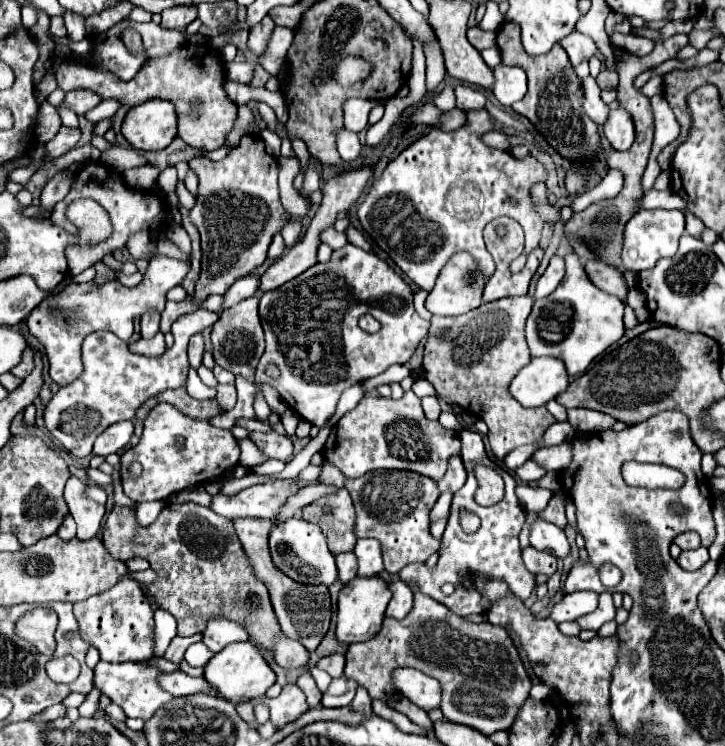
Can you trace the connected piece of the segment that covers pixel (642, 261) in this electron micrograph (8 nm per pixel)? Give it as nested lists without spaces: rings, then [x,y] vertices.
[[[640,210],[624,228],[622,264],[628,270],[642,272],[654,268],[660,258],[672,258],[678,250],[678,240],[684,234],[684,212],[682,210]]]

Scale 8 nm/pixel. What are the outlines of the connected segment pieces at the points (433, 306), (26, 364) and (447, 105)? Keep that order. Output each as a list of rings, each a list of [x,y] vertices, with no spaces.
[[[456,252],[448,264],[442,268],[434,288],[428,292],[426,298],[426,308],[436,314],[436,316],[460,316],[466,314],[474,308],[478,308],[482,304],[482,290],[484,290],[486,278],[480,272],[480,266],[476,264],[476,260],[472,260],[472,256],[468,256],[468,252]]]
[[[26,348],[24,356],[22,356],[22,362],[16,368],[12,368],[12,374],[18,376],[18,378],[26,378],[32,370],[34,370],[34,350]]]
[[[446,86],[442,92],[438,92],[436,96],[434,96],[434,104],[440,108],[440,110],[444,110],[444,112],[448,112],[448,110],[452,110],[454,106],[456,106],[456,96],[454,96],[454,88],[450,88],[450,86]]]

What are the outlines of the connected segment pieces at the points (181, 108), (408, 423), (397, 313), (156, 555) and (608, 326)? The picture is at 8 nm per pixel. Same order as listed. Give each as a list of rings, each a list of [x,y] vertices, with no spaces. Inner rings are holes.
[[[182,46],[166,58],[148,60],[148,64],[140,70],[140,74],[128,82],[120,80],[110,72],[102,72],[102,70],[88,68],[84,64],[76,64],[68,60],[60,64],[54,76],[56,76],[58,88],[64,92],[76,90],[76,88],[88,88],[100,94],[104,100],[116,98],[128,106],[142,104],[150,98],[170,100],[176,106],[176,114],[178,114],[178,136],[188,146],[198,148],[200,152],[218,150],[226,142],[226,136],[232,132],[238,118],[236,104],[226,96],[222,88],[226,80],[222,58],[218,50],[210,46]]]
[[[410,390],[404,392],[400,400],[392,398],[372,398],[364,396],[352,412],[346,412],[334,428],[334,444],[332,448],[326,446],[326,460],[342,470],[346,478],[364,476],[370,470],[410,470],[432,480],[440,480],[448,470],[450,456],[460,452],[460,436],[452,430],[446,430],[438,420],[428,420],[420,406],[420,398]]]
[[[352,244],[338,248],[332,254],[330,262],[316,264],[308,268],[308,272],[302,272],[300,276],[282,284],[280,288],[264,292],[260,298],[260,320],[266,336],[266,350],[256,368],[256,384],[270,382],[270,386],[274,386],[304,420],[308,420],[318,428],[322,428],[334,414],[338,398],[346,388],[386,372],[392,364],[406,364],[430,328],[430,322],[422,320],[414,310],[412,288],[402,280],[402,276],[398,276],[376,254],[366,252]],[[362,314],[372,314],[382,328],[376,334],[362,332],[362,328],[358,325],[358,318]],[[292,348],[304,348],[308,354],[288,356],[288,350]],[[268,362],[278,364],[282,372],[278,380],[266,378],[264,366]]]
[[[186,502],[164,506],[156,522],[150,524],[150,528],[144,528],[136,524],[134,508],[114,506],[104,524],[104,546],[116,560],[130,560],[134,556],[146,558],[158,574],[158,580],[150,586],[150,596],[162,610],[170,612],[176,620],[194,620],[194,624],[190,624],[194,632],[202,632],[202,624],[206,622],[208,614],[226,616],[230,620],[242,622],[254,644],[272,650],[272,640],[278,632],[278,620],[268,598],[268,588],[252,572],[252,564],[248,564],[248,556],[234,532],[232,520],[224,520],[224,516],[218,516],[206,506]]]
[[[568,254],[564,260],[566,276],[560,288],[534,302],[526,322],[526,340],[532,356],[556,356],[564,360],[570,378],[574,378],[584,372],[598,354],[624,336],[624,304],[616,296],[600,292],[600,288],[588,280],[584,264],[576,254]]]

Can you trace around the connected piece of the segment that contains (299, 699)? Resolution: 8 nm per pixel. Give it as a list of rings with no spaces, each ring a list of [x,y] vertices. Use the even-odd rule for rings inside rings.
[[[286,684],[276,698],[260,698],[258,702],[264,702],[270,708],[270,722],[276,730],[284,728],[284,724],[290,724],[292,720],[298,720],[304,712],[308,712],[308,702],[304,700],[304,692],[296,684]]]

